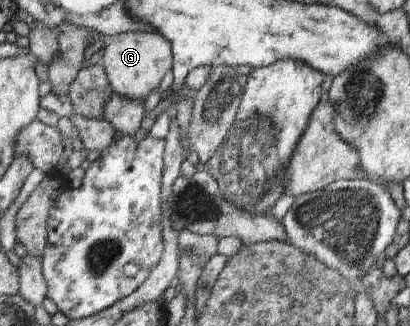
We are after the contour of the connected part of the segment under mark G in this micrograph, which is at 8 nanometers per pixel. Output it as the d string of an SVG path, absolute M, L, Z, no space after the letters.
M133 31L108 39L99 62L115 93L148 103L151 90L158 88L164 74L172 69L172 60L171 43L161 33Z

